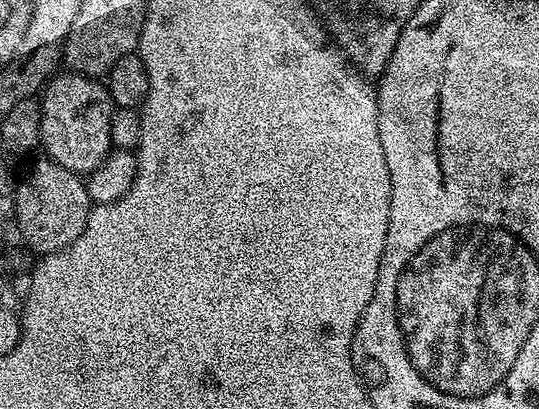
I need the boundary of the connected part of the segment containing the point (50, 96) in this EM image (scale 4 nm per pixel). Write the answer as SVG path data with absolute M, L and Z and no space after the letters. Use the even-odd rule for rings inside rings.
M56 75L42 93L40 139L47 156L66 171L77 175L93 173L113 148L110 123L114 106L107 88L99 80L83 75Z

